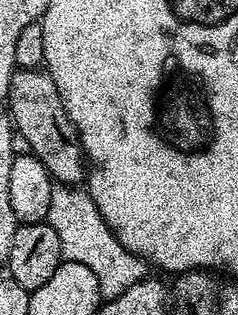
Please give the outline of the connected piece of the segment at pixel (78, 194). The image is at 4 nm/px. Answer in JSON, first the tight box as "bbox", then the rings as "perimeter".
{"bbox":[46,184,150,298],"perimeter":[[[57,184],[50,195],[50,211],[46,224],[54,227],[54,231],[58,231],[58,243],[62,243],[63,260],[82,263],[90,267],[90,271],[94,271],[101,298],[122,295],[130,291],[134,283],[149,276],[150,269],[144,258],[132,253],[116,238],[106,219],[102,219],[87,188]]]}

